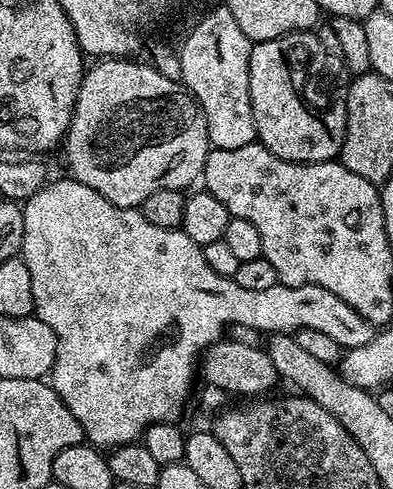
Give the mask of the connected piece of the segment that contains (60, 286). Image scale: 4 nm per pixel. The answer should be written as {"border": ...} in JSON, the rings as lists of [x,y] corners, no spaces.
{"border":[[[65,177],[65,179],[56,179],[45,182],[44,186],[40,188],[38,193],[31,195],[23,204],[24,208],[24,250],[22,258],[26,269],[30,269],[30,285],[34,289],[34,305],[36,310],[34,312],[35,318],[41,319],[46,325],[50,325],[50,329],[54,329],[56,334],[56,356],[54,357],[54,365],[50,372],[50,382],[52,388],[58,393],[58,397],[62,397],[62,401],[66,405],[66,409],[70,409],[70,413],[74,413],[74,417],[78,417],[78,425],[82,425],[84,430],[85,440],[91,446],[97,449],[111,449],[114,447],[121,447],[127,443],[135,443],[143,436],[146,428],[155,423],[171,423],[179,420],[179,415],[183,413],[184,406],[188,403],[188,394],[192,391],[192,378],[198,375],[198,364],[201,362],[205,351],[214,343],[219,343],[225,338],[228,328],[234,325],[248,325],[263,333],[295,333],[302,329],[318,329],[318,333],[330,333],[330,337],[334,337],[338,341],[338,345],[342,349],[349,349],[352,347],[366,345],[374,334],[374,325],[370,321],[366,321],[362,317],[362,313],[358,313],[350,305],[346,305],[346,301],[342,301],[342,297],[338,297],[334,293],[330,293],[330,289],[322,289],[318,285],[298,285],[297,287],[286,287],[278,285],[274,289],[242,289],[242,285],[236,283],[235,278],[219,275],[214,273],[214,269],[210,269],[210,265],[206,265],[206,257],[204,256],[204,249],[197,245],[194,241],[190,241],[190,237],[186,237],[183,229],[175,231],[174,229],[162,229],[158,225],[153,225],[151,221],[146,221],[146,217],[142,217],[142,213],[135,207],[119,207],[110,201],[106,201],[106,197],[102,197],[102,193],[98,193],[94,189],[90,189],[90,185],[82,185],[77,179]]]}

